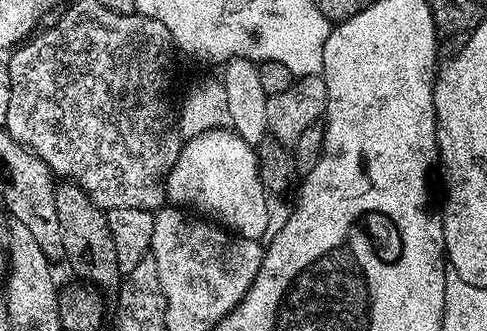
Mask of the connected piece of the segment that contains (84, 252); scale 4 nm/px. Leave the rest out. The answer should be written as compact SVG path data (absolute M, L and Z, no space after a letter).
M56 183L54 209L58 209L58 226L62 229L64 259L72 266L77 280L91 283L101 292L115 292L121 281L118 269L118 253L114 249L114 237L110 234L107 214L97 203L90 201L88 194L77 183Z

